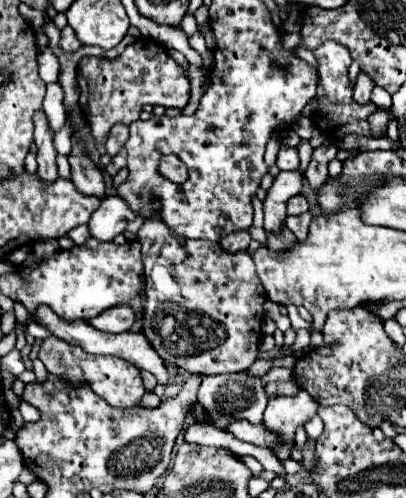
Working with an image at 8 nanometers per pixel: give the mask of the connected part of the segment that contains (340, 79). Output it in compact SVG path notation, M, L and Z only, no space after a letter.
M322 42L322 46L318 46L314 50L314 56L318 60L318 108L314 110L312 118L318 130L322 130L330 140L342 140L346 134L356 134L356 136L370 136L370 124L368 124L368 116L372 116L376 112L376 104L366 104L360 106L354 98L352 98L352 84L348 78L348 68L352 64L352 56L348 52L346 46L342 46L340 42Z

